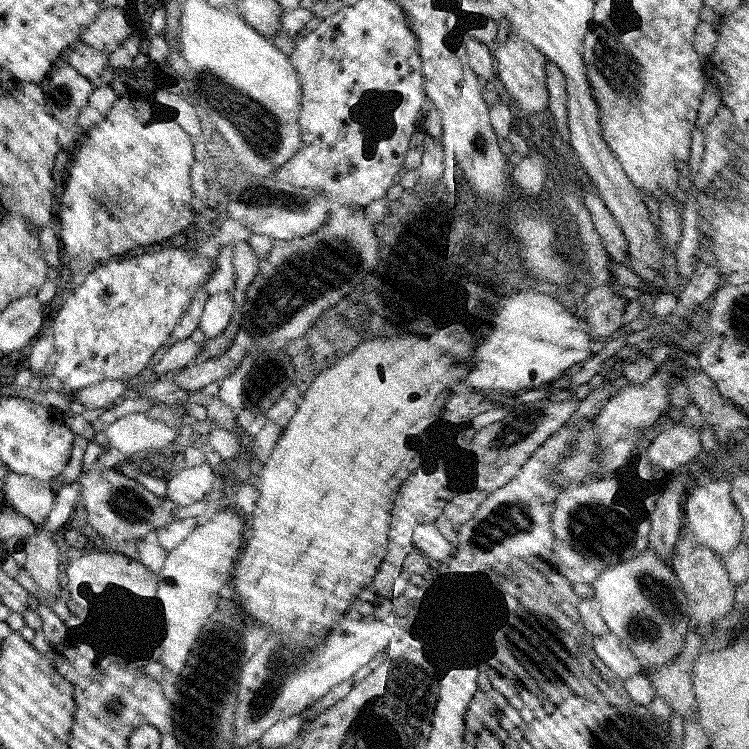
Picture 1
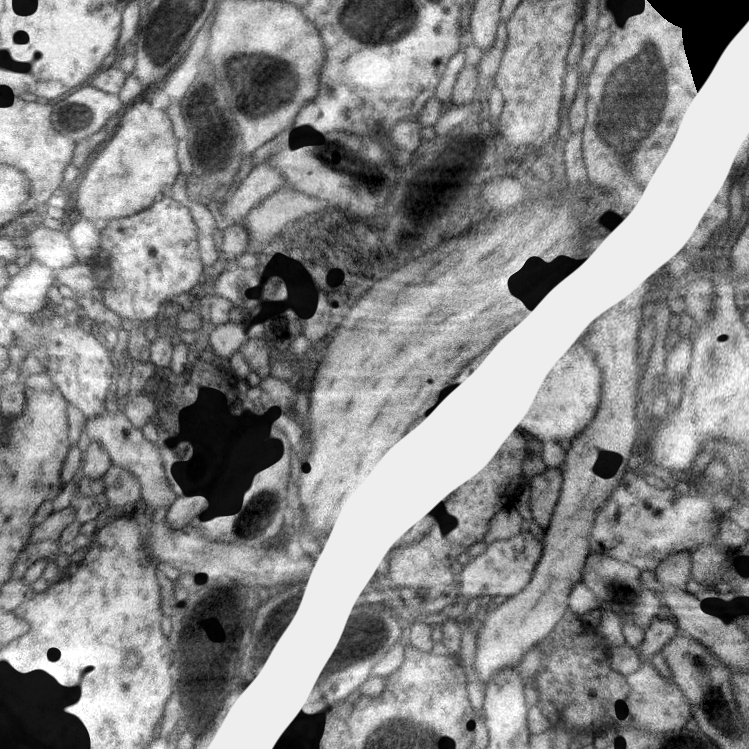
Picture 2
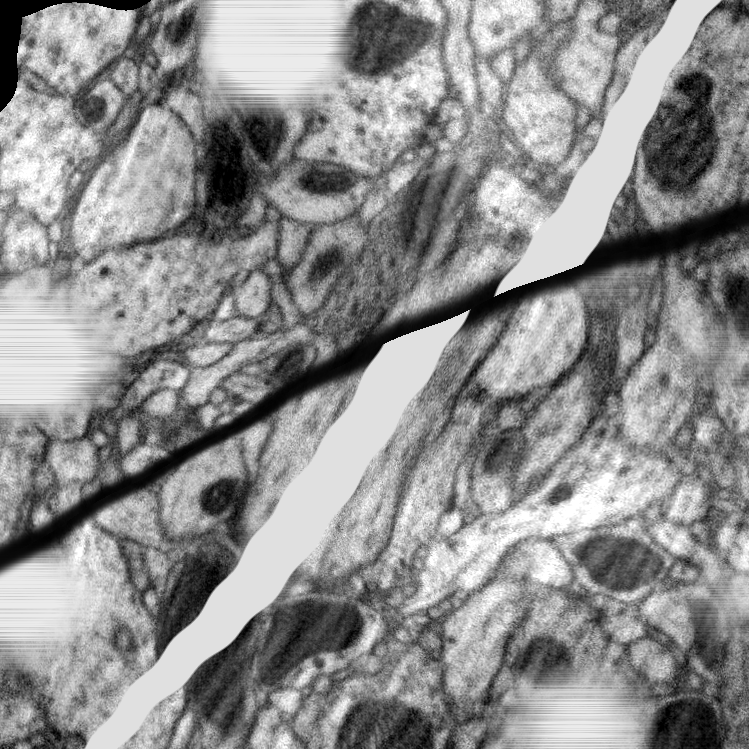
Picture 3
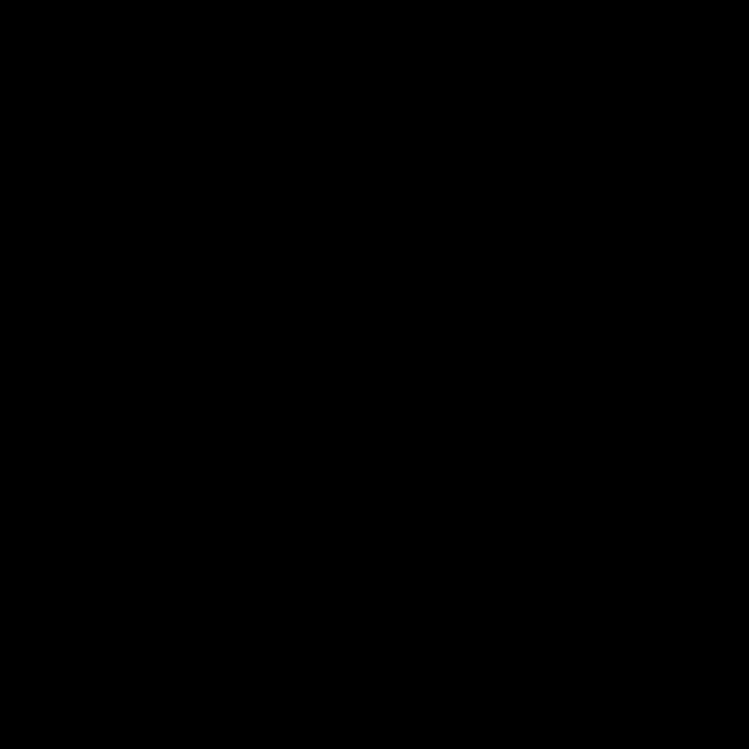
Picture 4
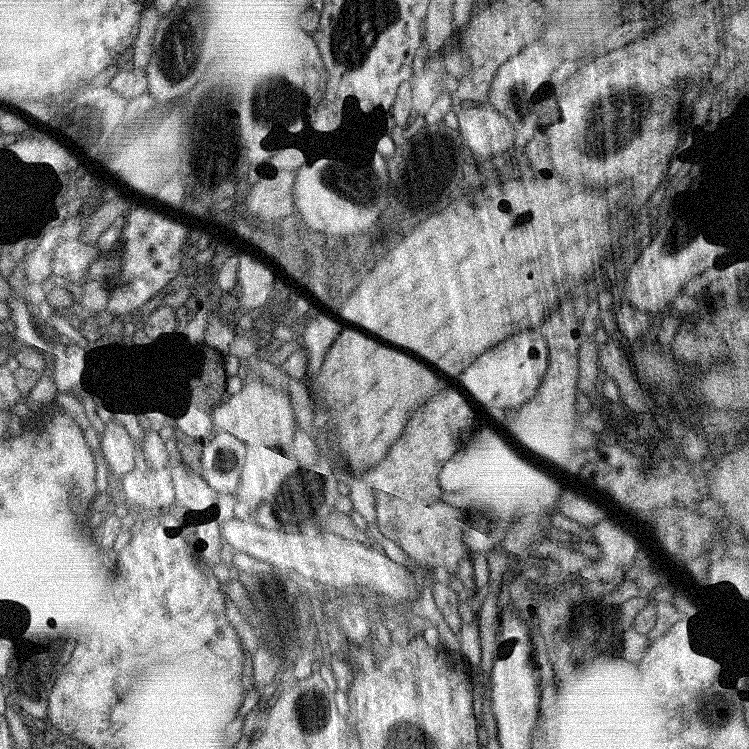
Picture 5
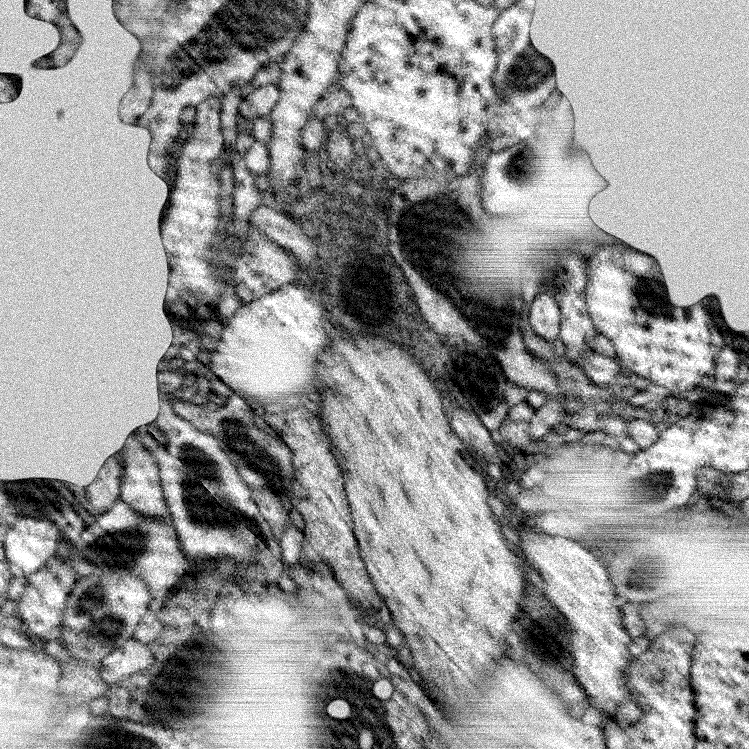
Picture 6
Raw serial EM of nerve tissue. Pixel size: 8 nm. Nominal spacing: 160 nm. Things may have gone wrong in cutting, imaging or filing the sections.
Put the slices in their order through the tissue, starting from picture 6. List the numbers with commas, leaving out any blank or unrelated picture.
6, 1, 3, 2, 5

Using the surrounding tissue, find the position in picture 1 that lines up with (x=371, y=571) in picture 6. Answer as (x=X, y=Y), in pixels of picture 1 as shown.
(x=373, y=573)

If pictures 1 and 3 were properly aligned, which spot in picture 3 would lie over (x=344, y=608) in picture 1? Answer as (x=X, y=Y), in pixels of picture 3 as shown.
(x=351, y=593)

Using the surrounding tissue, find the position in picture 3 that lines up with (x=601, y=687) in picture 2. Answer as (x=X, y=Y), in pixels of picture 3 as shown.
(x=603, y=660)

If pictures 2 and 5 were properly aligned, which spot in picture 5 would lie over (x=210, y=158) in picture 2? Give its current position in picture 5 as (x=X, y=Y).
(x=194, y=183)

